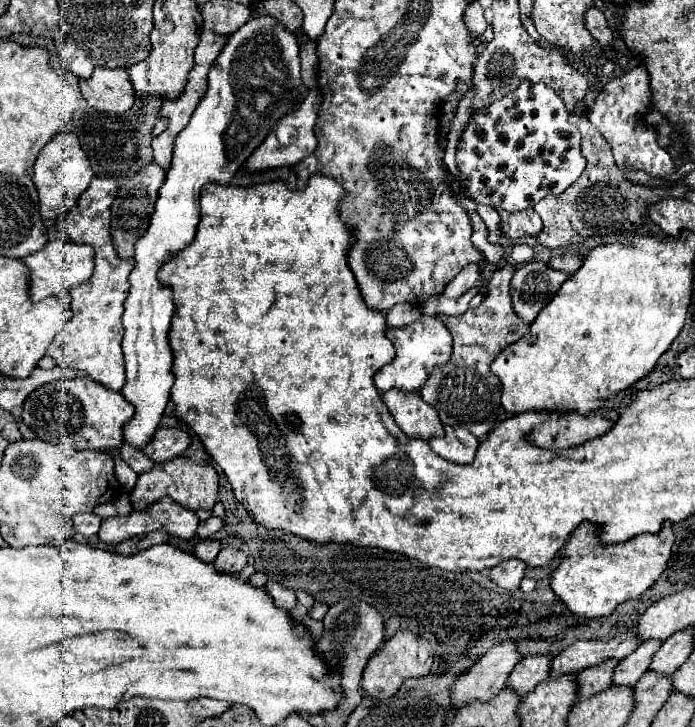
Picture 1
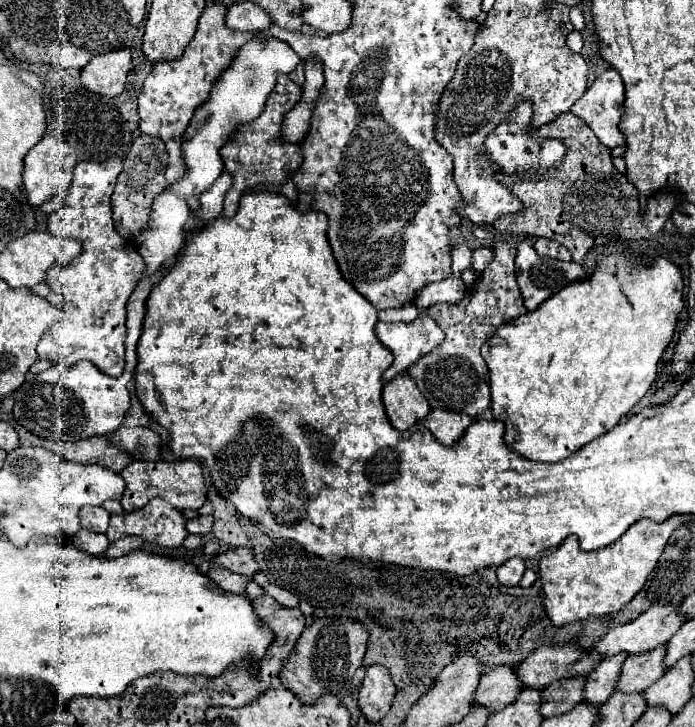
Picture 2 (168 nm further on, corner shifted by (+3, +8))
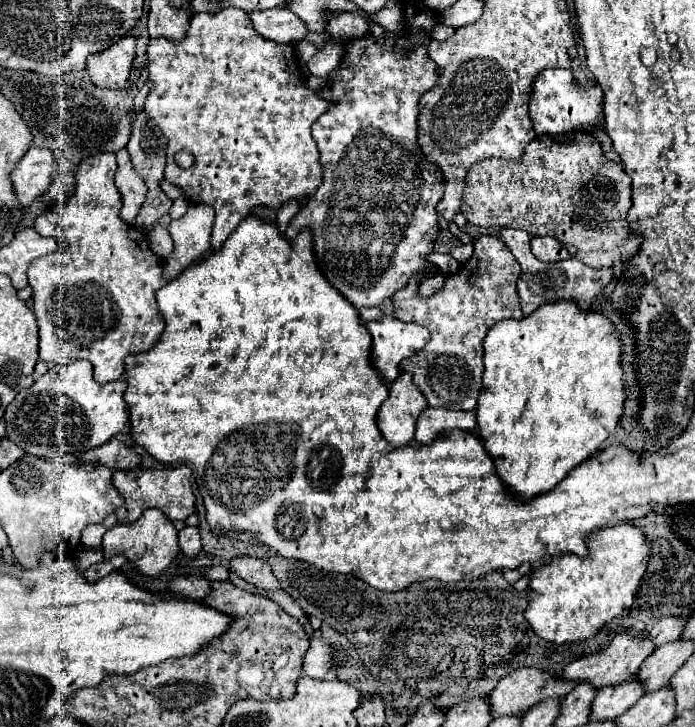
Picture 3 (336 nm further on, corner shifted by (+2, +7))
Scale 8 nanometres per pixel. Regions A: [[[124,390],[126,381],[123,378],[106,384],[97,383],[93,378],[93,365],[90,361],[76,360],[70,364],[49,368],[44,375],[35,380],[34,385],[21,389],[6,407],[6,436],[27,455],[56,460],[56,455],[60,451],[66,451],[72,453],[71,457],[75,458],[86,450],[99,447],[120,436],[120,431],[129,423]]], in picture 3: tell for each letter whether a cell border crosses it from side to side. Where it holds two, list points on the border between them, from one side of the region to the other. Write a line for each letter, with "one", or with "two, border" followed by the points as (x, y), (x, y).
A: one

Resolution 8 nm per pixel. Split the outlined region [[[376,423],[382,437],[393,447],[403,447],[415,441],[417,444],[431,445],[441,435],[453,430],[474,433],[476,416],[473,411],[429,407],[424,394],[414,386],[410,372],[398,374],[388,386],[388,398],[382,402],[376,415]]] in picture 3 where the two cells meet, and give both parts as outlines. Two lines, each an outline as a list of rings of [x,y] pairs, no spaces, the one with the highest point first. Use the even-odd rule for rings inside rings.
[[[400,372],[388,386],[388,398],[376,415],[380,434],[393,447],[409,445],[414,441],[418,416],[428,406],[424,394],[414,386],[411,373]]]
[[[428,406],[418,416],[413,440],[417,444],[431,445],[441,435],[456,429],[474,433],[476,424],[473,411]]]

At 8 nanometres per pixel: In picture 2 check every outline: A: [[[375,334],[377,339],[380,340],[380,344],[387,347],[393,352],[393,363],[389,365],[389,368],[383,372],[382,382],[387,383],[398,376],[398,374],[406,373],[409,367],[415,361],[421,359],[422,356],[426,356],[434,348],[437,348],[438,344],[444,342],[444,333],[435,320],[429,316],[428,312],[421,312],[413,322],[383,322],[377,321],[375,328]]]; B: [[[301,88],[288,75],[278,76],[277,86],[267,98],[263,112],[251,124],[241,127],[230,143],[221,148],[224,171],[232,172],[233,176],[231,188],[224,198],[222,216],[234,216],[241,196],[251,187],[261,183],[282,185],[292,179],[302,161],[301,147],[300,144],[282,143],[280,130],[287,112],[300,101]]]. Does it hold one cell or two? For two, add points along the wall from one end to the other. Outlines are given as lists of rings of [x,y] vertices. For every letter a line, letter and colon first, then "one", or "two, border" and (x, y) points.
A: one
B: one

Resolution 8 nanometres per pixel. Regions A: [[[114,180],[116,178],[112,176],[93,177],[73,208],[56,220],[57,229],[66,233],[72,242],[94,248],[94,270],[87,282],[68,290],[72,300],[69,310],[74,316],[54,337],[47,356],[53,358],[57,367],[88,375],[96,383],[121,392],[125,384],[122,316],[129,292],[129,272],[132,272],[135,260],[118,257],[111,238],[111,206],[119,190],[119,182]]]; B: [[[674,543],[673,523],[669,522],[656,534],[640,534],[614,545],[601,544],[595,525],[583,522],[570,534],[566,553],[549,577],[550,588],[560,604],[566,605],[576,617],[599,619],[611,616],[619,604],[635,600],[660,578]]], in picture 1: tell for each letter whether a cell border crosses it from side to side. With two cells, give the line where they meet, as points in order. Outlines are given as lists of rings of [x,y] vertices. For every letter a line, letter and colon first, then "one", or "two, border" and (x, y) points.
A: one
B: one

